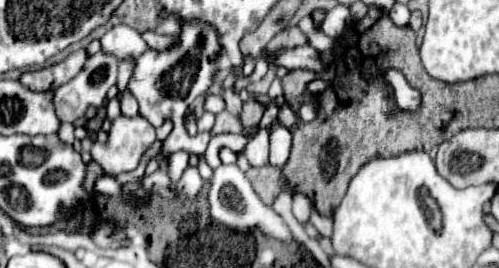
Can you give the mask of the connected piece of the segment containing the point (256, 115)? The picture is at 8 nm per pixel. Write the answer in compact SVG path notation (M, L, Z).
M248 100L242 104L242 114L240 114L240 120L244 126L254 126L260 122L264 114L264 104L256 102L256 100Z

